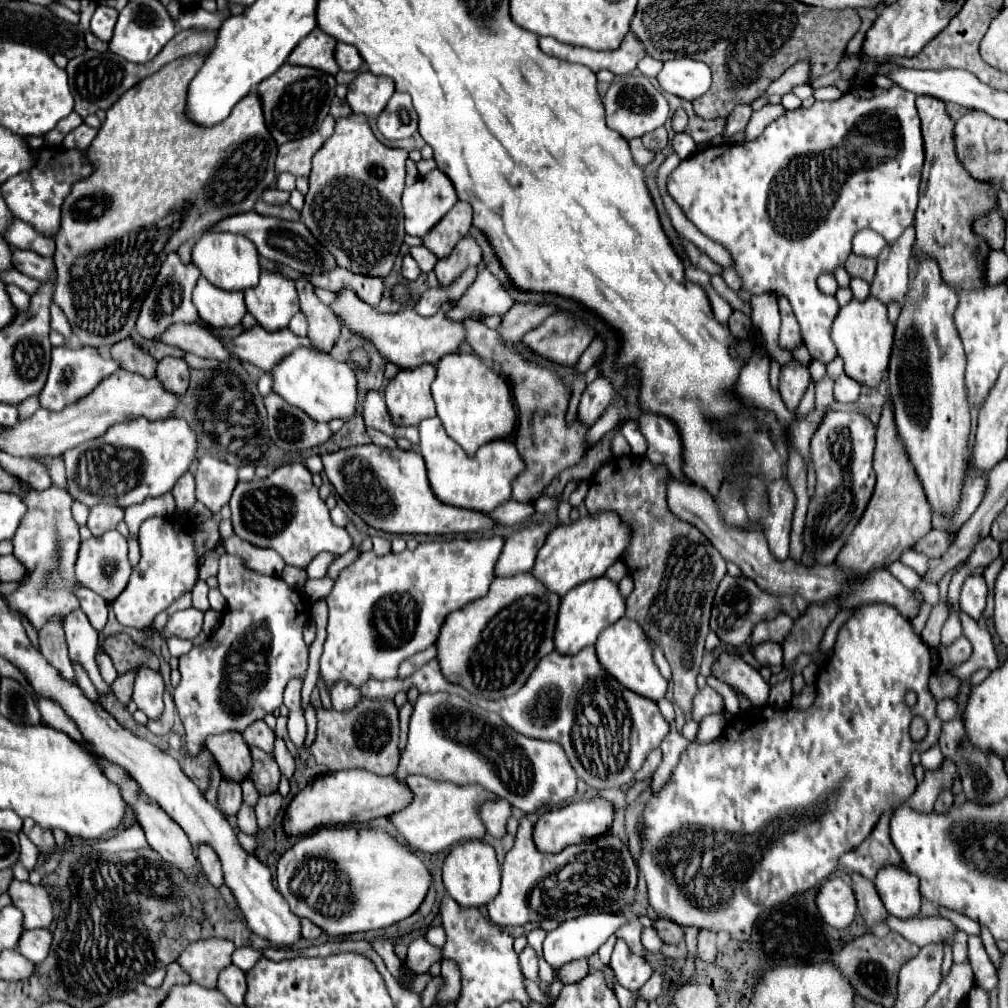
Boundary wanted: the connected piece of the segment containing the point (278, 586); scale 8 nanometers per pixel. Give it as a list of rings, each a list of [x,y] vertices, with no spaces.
[[[239,556],[219,558],[219,590],[227,600],[219,628],[191,652],[179,658],[181,682],[173,700],[185,726],[183,754],[195,758],[205,750],[205,738],[223,732],[243,732],[255,720],[283,704],[283,690],[291,678],[303,678],[309,648],[303,642],[303,626],[309,620],[309,604],[289,588],[283,578],[263,576],[243,564]]]

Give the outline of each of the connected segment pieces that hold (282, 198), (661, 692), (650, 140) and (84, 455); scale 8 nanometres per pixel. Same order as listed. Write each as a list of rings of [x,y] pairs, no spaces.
[[[267,190],[261,198],[263,198],[263,202],[269,202],[269,204],[285,204],[289,200],[289,192],[283,192],[283,190]]]
[[[623,616],[621,620],[617,620],[609,628],[605,628],[597,640],[597,656],[599,656],[599,662],[603,664],[603,668],[613,678],[617,678],[625,688],[631,690],[631,686],[633,686],[633,692],[637,692],[653,702],[657,702],[665,696],[667,680],[659,674],[659,668],[653,662],[653,650],[647,642],[647,636],[635,620],[629,620],[627,616]]]
[[[657,128],[643,136],[643,144],[653,152],[661,152],[667,146],[667,140],[669,140],[669,136],[667,136],[665,128]]]
[[[139,416],[121,424],[113,424],[103,436],[89,440],[63,454],[67,472],[67,492],[73,496],[73,500],[85,504],[87,508],[95,504],[115,504],[121,508],[141,504],[145,498],[157,498],[169,492],[175,486],[177,478],[193,462],[195,450],[197,450],[197,434],[181,418],[147,420]]]

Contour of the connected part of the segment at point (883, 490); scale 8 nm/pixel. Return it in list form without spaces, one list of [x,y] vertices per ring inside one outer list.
[[[889,398],[885,402],[875,440],[877,440],[875,462],[873,462],[877,474],[875,492],[857,528],[853,530],[847,544],[837,556],[837,564],[843,570],[851,570],[857,574],[859,570],[867,574],[869,570],[885,568],[887,564],[899,560],[907,548],[915,546],[915,542],[931,530],[931,506],[925,500],[925,490],[921,488],[921,480],[917,480],[917,472],[897,434],[897,426],[893,420],[893,402]]]

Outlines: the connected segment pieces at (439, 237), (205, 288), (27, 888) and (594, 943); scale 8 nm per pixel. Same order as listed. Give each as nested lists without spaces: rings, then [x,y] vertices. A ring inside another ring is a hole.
[[[457,202],[445,218],[427,234],[423,236],[425,248],[429,248],[437,258],[449,256],[453,252],[457,240],[471,230],[471,206],[465,202]]]
[[[199,278],[193,290],[193,304],[199,316],[215,328],[233,328],[241,322],[247,308],[243,302],[243,292],[227,292]]]
[[[13,880],[9,884],[9,896],[15,908],[23,912],[23,928],[47,928],[53,920],[53,908],[49,894],[41,884],[29,884]]]
[[[593,912],[593,914],[585,914],[581,918],[575,920],[567,920],[563,924],[559,924],[555,930],[551,930],[543,942],[543,958],[547,960],[547,964],[553,970],[559,970],[563,964],[569,964],[573,960],[579,958],[589,958],[591,954],[595,954],[599,950],[599,946],[615,934],[615,930],[627,922],[627,916],[621,914],[609,914],[609,912]]]

